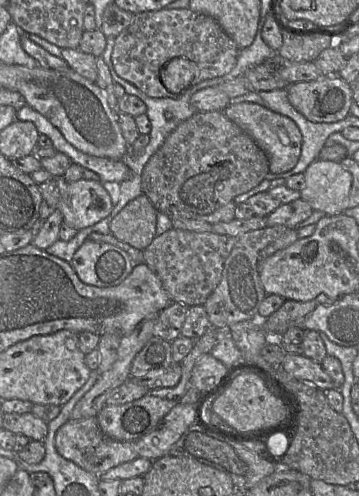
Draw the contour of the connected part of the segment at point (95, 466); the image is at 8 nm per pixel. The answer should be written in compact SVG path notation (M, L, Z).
M96 417L66 422L55 435L55 447L63 458L95 475L100 475L111 468L139 457L134 442L117 441L109 438L100 429Z

